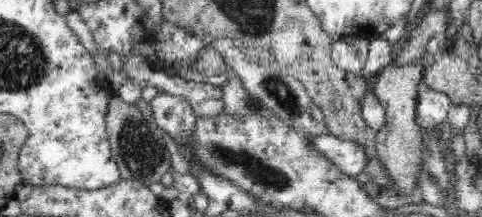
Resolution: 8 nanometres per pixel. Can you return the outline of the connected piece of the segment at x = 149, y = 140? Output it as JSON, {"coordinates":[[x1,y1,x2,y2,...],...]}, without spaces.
{"coordinates":[[118,94,109,99,106,130,121,179,137,180,149,186,152,182,161,182,161,176,165,172,170,172,169,150,160,138,160,131,154,127,153,119,147,118,145,111,141,111,137,105,123,101]]}

